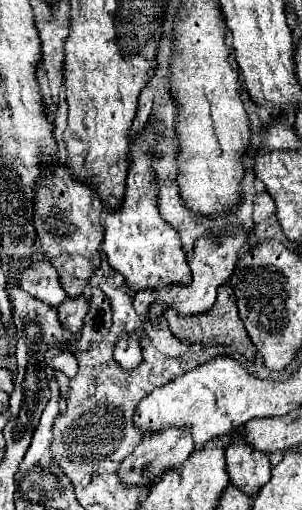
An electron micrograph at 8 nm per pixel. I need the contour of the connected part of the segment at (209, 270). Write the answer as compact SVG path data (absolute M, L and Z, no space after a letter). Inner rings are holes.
M238 228L236 234L232 234L232 236L224 236L218 244L208 236L202 236L196 242L194 252L188 256L188 266L192 270L192 284L190 286L166 286L166 288L162 288L158 298L150 304L148 320L154 322L158 316L164 316L164 312L168 308L174 308L180 316L194 316L194 314L208 312L214 306L216 290L230 278L234 264L238 260L238 252L246 242L248 242L246 232L242 228Z

